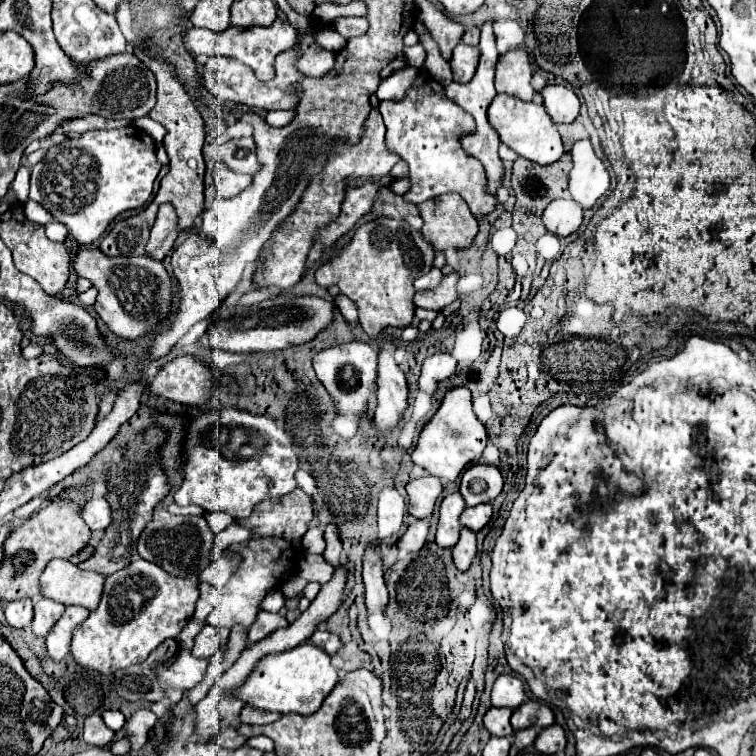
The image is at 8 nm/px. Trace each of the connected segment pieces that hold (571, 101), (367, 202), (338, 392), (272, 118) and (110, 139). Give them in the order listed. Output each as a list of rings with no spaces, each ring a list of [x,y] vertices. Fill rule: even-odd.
[[[546,85],[540,95],[544,97],[544,107],[554,123],[572,123],[578,117],[580,101],[572,89],[564,85]]]
[[[386,175],[382,177],[378,183],[366,183],[362,187],[356,187],[356,189],[348,189],[348,195],[342,203],[342,211],[340,211],[340,217],[330,223],[324,233],[320,233],[318,241],[324,243],[324,247],[330,247],[336,239],[340,239],[344,233],[348,233],[354,223],[372,209],[372,203],[374,203],[374,197],[378,193],[380,187],[386,187],[392,183],[392,177]]]
[[[352,341],[338,347],[330,347],[320,351],[314,357],[314,371],[316,377],[322,381],[326,391],[330,393],[334,407],[336,407],[336,419],[332,421],[334,433],[338,433],[342,439],[352,439],[358,431],[358,425],[362,417],[368,411],[370,393],[376,385],[376,373],[378,373],[378,351],[372,349],[364,341]]]
[[[270,111],[266,115],[266,121],[272,125],[272,127],[282,127],[282,125],[288,125],[292,121],[292,113],[290,111]]]
[[[142,129],[86,131],[76,139],[54,145],[44,159],[34,165],[30,199],[48,209],[54,221],[66,225],[80,245],[90,245],[102,237],[116,215],[140,209],[148,203],[158,171],[156,145]]]

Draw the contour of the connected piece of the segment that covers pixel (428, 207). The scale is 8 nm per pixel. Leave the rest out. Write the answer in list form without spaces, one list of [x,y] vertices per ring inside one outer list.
[[[456,193],[424,201],[418,209],[424,219],[422,235],[434,251],[466,249],[474,243],[474,237],[478,235],[478,221],[470,213],[466,201]]]

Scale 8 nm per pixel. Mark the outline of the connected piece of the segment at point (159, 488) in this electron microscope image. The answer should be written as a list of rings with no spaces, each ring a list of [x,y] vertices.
[[[150,427],[146,433],[136,435],[126,451],[124,457],[118,461],[118,473],[108,475],[106,485],[108,485],[108,501],[112,505],[112,525],[106,529],[106,535],[102,543],[96,547],[94,555],[80,563],[78,567],[82,571],[98,571],[98,573],[116,573],[124,569],[136,555],[136,545],[140,539],[140,533],[144,531],[144,525],[152,521],[152,511],[160,503],[160,499],[168,493],[166,485],[166,475],[156,459],[156,449],[164,441],[164,433],[160,427]]]

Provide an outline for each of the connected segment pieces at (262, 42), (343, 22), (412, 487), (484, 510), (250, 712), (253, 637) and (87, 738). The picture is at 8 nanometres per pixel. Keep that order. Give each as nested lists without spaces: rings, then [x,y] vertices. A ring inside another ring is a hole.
[[[276,19],[270,27],[230,27],[224,33],[212,33],[210,29],[190,29],[186,33],[188,45],[192,49],[192,53],[200,59],[208,59],[214,55],[222,55],[222,57],[230,57],[230,59],[238,59],[244,65],[252,67],[252,71],[256,73],[256,77],[260,81],[270,81],[272,79],[272,69],[274,69],[274,59],[278,53],[292,49],[292,45],[296,45],[296,29],[282,19]]]
[[[340,17],[340,25],[337,25],[337,20],[333,22],[336,30],[346,39],[355,36],[360,36],[366,33],[369,23],[365,17]]]
[[[420,477],[420,479],[412,479],[406,485],[408,491],[408,513],[416,519],[430,519],[434,513],[434,505],[438,495],[442,493],[444,483],[438,477]]]
[[[486,503],[486,505],[476,505],[476,507],[468,507],[464,509],[462,517],[460,517],[460,523],[468,529],[472,529],[474,533],[478,533],[492,517],[492,505]]]
[[[248,705],[244,706],[240,713],[242,723],[272,723],[280,717],[280,713],[258,710]]]
[[[260,611],[256,621],[248,629],[248,641],[256,643],[256,641],[268,637],[272,631],[276,631],[280,627],[286,627],[286,625],[288,625],[288,621],[286,621],[284,615],[270,613],[270,611]]]
[[[100,715],[86,717],[83,727],[83,739],[87,744],[106,747],[114,741],[115,737],[116,733],[106,727],[106,723],[102,721]]]

